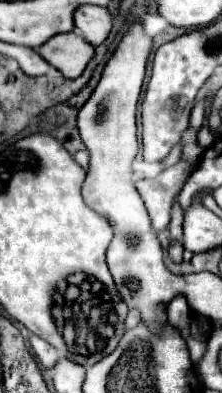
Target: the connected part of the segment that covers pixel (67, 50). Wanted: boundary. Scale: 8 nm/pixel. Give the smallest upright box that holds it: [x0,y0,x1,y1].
[37,31,95,79]

